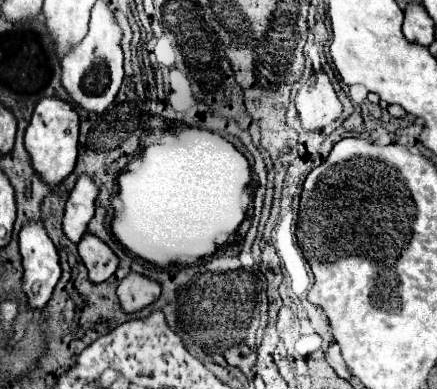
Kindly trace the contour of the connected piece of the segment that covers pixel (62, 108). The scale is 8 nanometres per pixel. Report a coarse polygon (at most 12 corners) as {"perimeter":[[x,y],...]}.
{"perimeter":[[42,99],[26,129],[32,167],[46,185],[74,171],[78,115]]}

